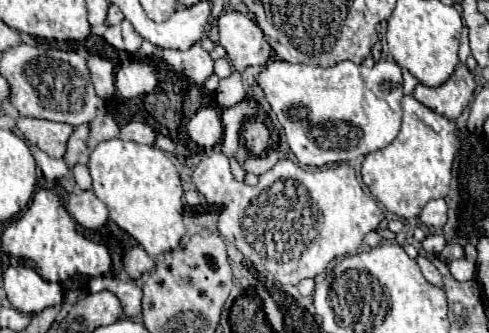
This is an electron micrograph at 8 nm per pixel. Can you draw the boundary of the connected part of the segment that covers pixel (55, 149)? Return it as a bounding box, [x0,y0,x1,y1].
[16,117,74,159]

